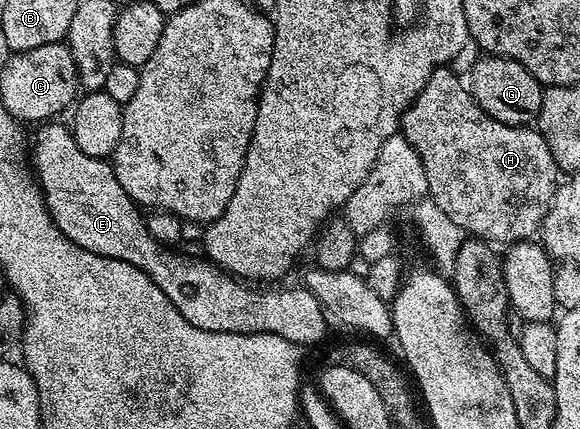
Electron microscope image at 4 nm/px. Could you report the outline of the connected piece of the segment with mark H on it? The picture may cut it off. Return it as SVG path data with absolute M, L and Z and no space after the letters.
M447 66L436 68L433 75L429 78L429 82L425 82L425 86L421 92L417 94L415 101L403 111L403 119L401 121L401 133L403 137L412 144L413 150L417 152L418 158L421 158L421 165L424 166L425 177L428 183L427 196L429 200L439 206L442 213L444 213L450 221L455 222L468 237L486 240L495 246L500 246L499 244L503 244L502 246L510 246L521 240L530 240L542 229L545 214L549 210L549 206L555 197L555 191L557 191L561 183L561 169L553 158L549 142L543 137L538 127L497 122L497 118L485 114L485 110L481 110L481 106L471 97L470 87L468 87L464 81L462 84L462 82L459 81L458 74L450 72L451 70L452 69Z

